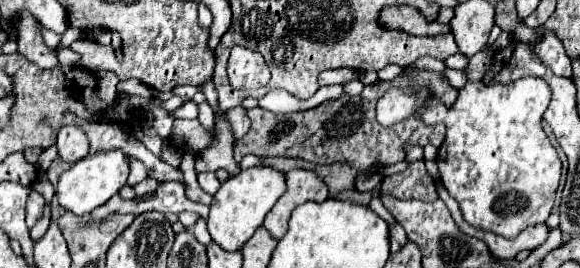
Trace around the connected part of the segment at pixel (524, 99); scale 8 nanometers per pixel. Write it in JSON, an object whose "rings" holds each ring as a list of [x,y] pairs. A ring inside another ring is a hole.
{"rings":[[[519,77],[511,83],[493,83],[493,85],[471,81],[459,91],[453,107],[446,108],[439,101],[435,99],[430,101],[428,98],[430,98],[428,89],[419,91],[391,89],[377,105],[377,121],[381,125],[393,125],[416,112],[425,124],[440,122],[445,124],[447,135],[437,153],[439,177],[449,195],[459,203],[463,219],[473,227],[503,235],[507,239],[517,237],[529,225],[545,223],[547,217],[551,215],[561,175],[559,155],[541,127],[543,113],[551,101],[549,85],[539,77]]]}

